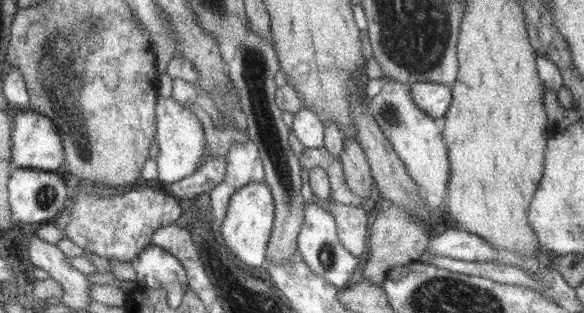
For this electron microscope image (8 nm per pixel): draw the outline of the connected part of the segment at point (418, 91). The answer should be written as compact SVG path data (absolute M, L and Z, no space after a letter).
M412 83L411 99L423 109L428 116L441 119L447 114L454 91L448 85L436 83Z

